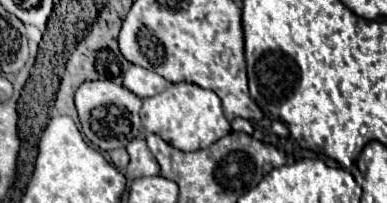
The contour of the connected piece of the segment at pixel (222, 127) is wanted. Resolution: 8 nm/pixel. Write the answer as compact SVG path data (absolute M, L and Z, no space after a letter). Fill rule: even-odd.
M171 83L163 93L145 99L141 107L141 121L149 133L159 135L163 141L181 151L205 149L231 131L231 125L221 111L221 99L213 91L191 83Z

